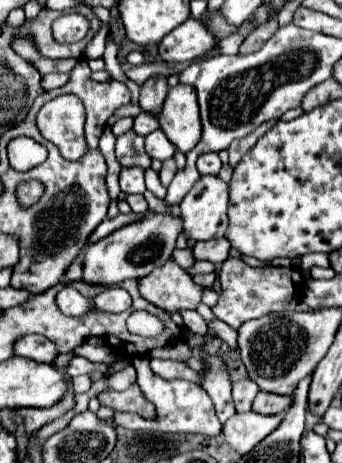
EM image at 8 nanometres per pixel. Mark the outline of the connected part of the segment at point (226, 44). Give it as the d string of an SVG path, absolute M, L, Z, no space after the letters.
M245 21L239 33L235 33L235 35L231 35L231 37L219 41L219 49L221 49L221 53L223 53L223 55L235 55L235 53L239 51L239 45L243 43L243 39L249 35L251 29L253 29L253 23L251 23L251 21Z

